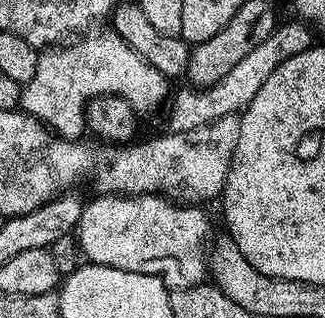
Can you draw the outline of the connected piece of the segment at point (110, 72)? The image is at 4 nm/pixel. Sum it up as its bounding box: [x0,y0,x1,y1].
[21,30,169,139]

